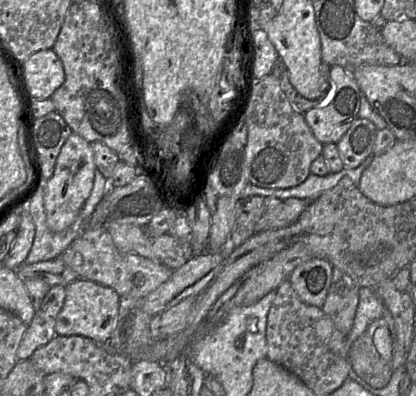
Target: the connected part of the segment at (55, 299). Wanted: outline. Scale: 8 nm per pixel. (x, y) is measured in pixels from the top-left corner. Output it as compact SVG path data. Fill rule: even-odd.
M64 285L51 286L41 307L27 326L17 350L18 361L30 359L33 353L56 335L55 322L61 311L66 292Z

